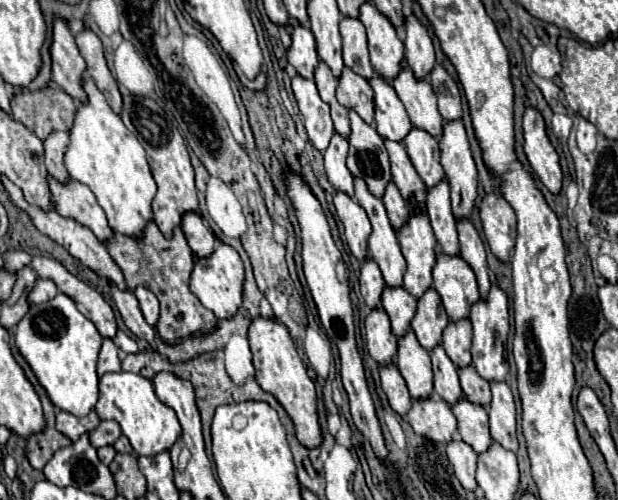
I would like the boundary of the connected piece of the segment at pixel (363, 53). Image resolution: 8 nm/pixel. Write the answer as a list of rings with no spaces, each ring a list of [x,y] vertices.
[[[344,17],[342,23],[340,23],[340,33],[342,33],[342,47],[344,47],[346,67],[370,81],[376,73],[374,73],[374,69],[370,65],[368,39],[366,39],[364,25],[358,19]]]

